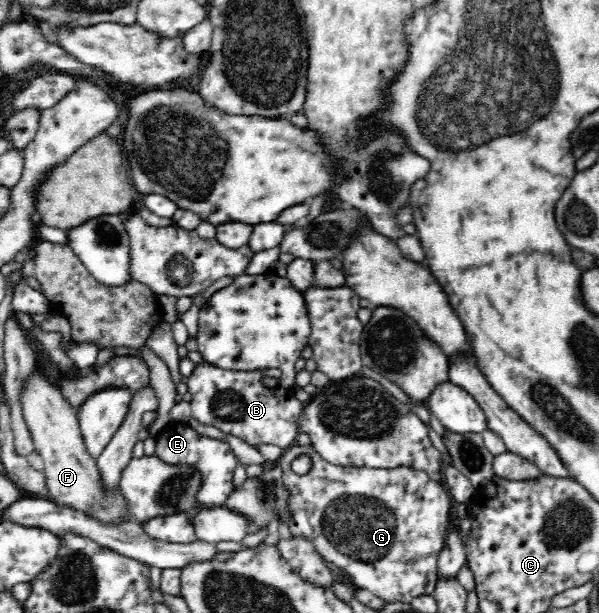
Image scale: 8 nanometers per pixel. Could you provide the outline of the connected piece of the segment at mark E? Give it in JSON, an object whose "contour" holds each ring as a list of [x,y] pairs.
{"contour":[[[168,422],[159,430],[156,437],[156,455],[167,465],[190,465],[200,471],[200,486],[196,495],[198,504],[195,512],[219,507],[233,493],[233,471],[238,463],[234,451],[225,439],[213,439],[203,435],[190,425]]]}

